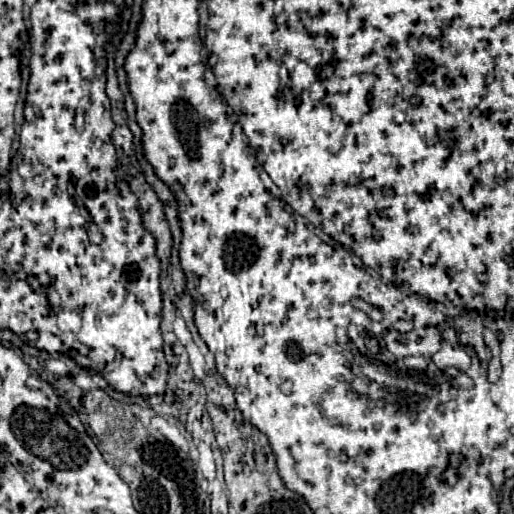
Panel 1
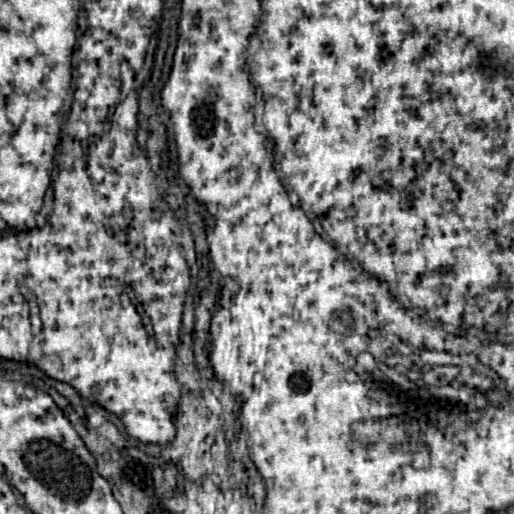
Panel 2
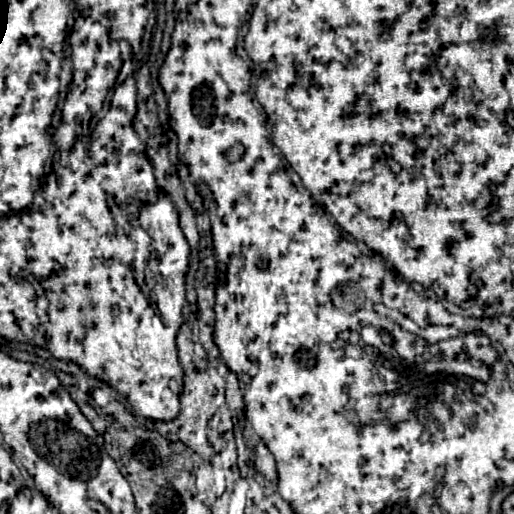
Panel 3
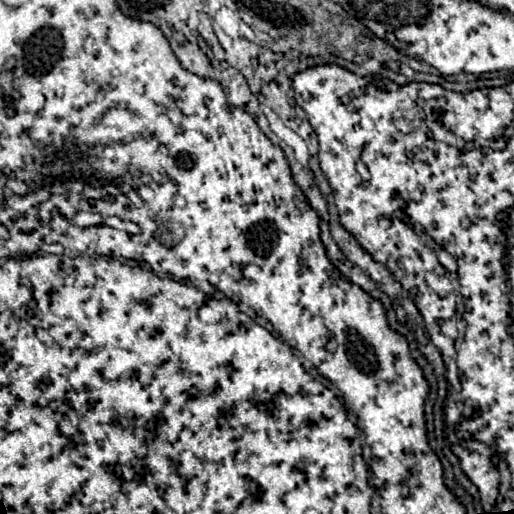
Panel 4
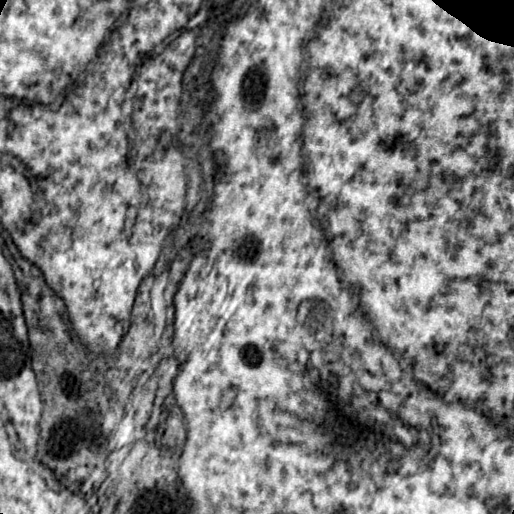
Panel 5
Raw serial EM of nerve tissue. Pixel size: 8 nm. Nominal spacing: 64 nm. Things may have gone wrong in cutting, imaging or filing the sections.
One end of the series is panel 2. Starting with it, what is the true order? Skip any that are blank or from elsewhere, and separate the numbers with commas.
2, 3, 5, 4, 1

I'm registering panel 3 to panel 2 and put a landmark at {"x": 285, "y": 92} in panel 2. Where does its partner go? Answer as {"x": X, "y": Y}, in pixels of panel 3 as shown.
{"x": 285, "y": 69}

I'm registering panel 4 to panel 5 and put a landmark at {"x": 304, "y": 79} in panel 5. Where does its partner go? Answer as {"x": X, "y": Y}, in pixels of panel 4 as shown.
{"x": 332, "y": 401}

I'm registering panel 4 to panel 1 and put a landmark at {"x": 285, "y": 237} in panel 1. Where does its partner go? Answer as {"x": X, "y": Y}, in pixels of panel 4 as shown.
{"x": 226, "y": 265}

